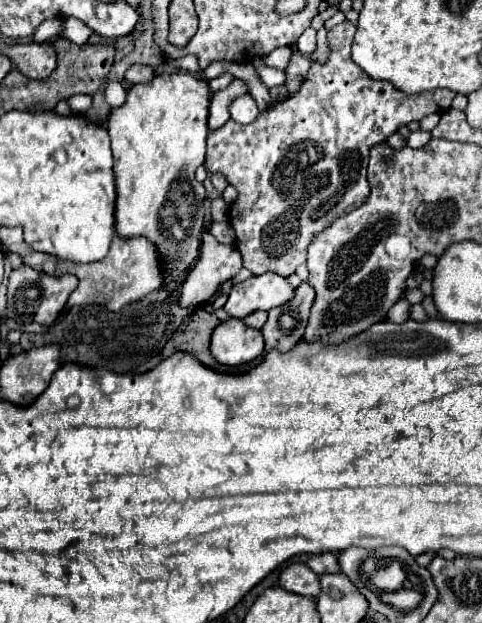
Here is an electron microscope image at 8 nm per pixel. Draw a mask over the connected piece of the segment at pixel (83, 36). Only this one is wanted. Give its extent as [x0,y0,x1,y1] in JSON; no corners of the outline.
[58,17,92,45]

